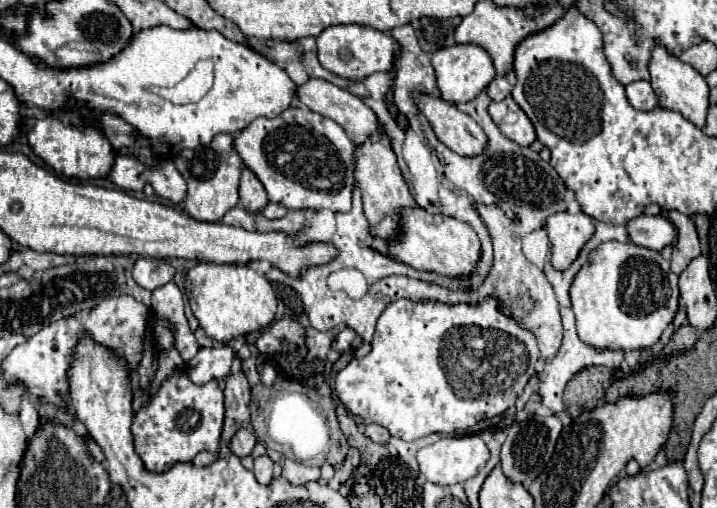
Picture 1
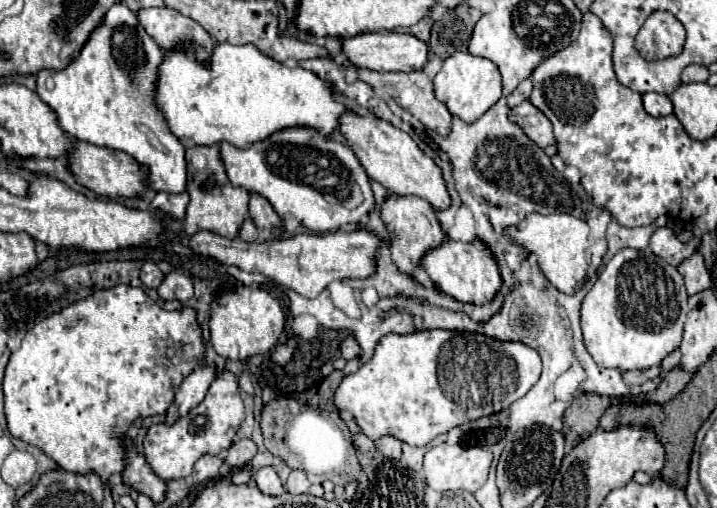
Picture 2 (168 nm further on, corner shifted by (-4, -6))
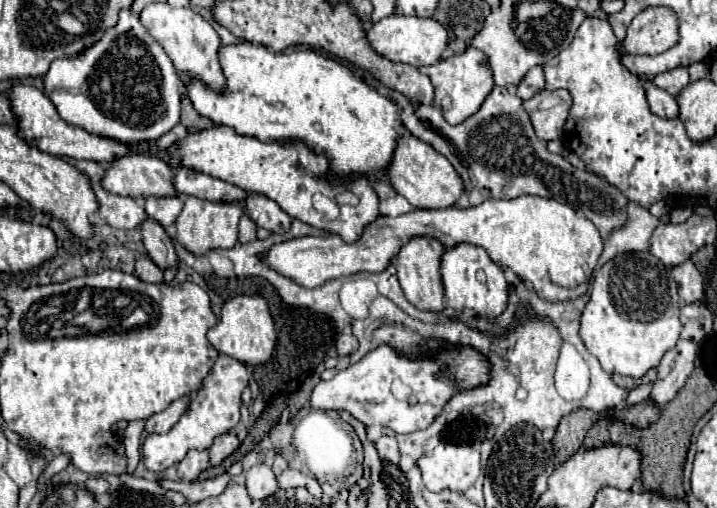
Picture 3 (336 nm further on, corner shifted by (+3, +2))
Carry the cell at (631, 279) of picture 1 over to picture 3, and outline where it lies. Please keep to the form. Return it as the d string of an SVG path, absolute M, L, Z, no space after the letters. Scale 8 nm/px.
M630 252L618 254L592 278L590 300L582 312L580 338L608 374L618 372L642 378L678 342L682 330L678 316L678 284L674 284L670 270L650 252L634 252L634 268Z

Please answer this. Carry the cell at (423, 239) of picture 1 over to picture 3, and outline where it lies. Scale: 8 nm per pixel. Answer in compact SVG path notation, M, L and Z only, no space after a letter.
M456 244L454 248L446 248L442 254L442 260L440 260L440 276L442 276L442 284L446 288L444 292L448 298L448 306L452 306L456 310L472 308L480 316L494 318L494 316L502 314L502 310L506 308L508 282L504 278L502 268L498 264L494 264L490 260L490 256L486 256L484 248L478 248L472 244Z

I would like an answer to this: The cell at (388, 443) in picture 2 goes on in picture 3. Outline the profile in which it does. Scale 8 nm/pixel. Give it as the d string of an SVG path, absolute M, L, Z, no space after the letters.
M382 436L378 442L376 442L376 450L378 450L378 456L384 460L384 462L392 462L392 464L398 464L398 442L394 436Z

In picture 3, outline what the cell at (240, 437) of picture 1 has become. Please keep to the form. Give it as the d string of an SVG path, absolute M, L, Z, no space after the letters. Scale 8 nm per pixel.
M226 432L222 436L218 436L212 446L208 448L210 450L210 464L212 466L218 466L224 458L228 458L236 448L240 446L240 440L234 432Z

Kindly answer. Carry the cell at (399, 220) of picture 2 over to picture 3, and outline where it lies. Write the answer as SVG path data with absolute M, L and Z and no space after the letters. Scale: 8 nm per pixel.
M414 236L414 240L408 240L400 252L396 254L396 270L400 286L408 298L410 304L422 310L442 310L442 298L444 298L444 286L440 280L440 256L444 252L444 244L440 240L434 240L432 236Z

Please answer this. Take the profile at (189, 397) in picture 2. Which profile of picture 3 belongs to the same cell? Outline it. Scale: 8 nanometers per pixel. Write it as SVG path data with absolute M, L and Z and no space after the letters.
M180 396L166 410L162 410L162 412L158 412L146 420L146 432L148 434L168 432L178 422L178 418L186 412L186 408L188 408L188 396Z

